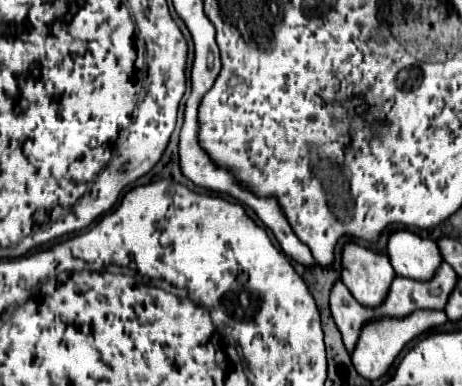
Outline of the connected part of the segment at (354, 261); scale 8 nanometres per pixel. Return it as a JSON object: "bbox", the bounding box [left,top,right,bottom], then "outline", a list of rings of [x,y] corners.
{"bbox":[341,240,395,306],"outline":[[[353,240],[341,250],[341,280],[365,306],[379,306],[389,290],[395,272],[383,252],[365,248]]]}

